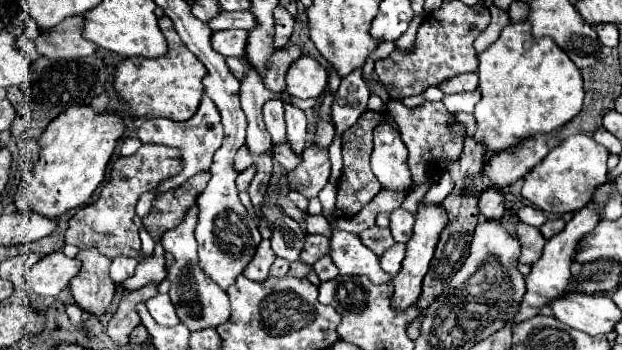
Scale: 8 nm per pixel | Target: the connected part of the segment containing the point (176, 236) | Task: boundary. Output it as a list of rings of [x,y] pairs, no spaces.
[[[193,204],[187,210],[183,222],[177,228],[171,228],[161,236],[163,248],[175,256],[175,264],[169,270],[169,276],[167,276],[171,280],[169,296],[175,304],[175,308],[177,308],[179,320],[191,332],[217,328],[217,326],[221,326],[229,320],[229,298],[227,298],[227,294],[221,288],[217,288],[217,284],[211,284],[211,280],[207,280],[207,276],[203,276],[199,272],[199,266],[197,266],[197,240],[195,240],[197,214],[199,214],[199,208],[197,208],[197,204]]]

